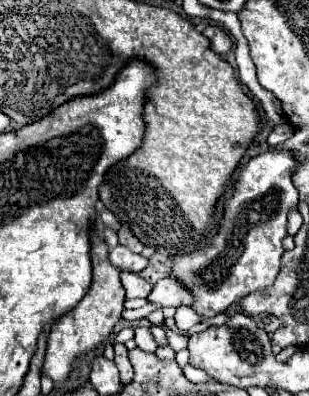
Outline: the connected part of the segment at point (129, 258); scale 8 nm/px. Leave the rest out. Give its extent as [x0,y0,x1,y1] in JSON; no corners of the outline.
[109,246,147,274]

